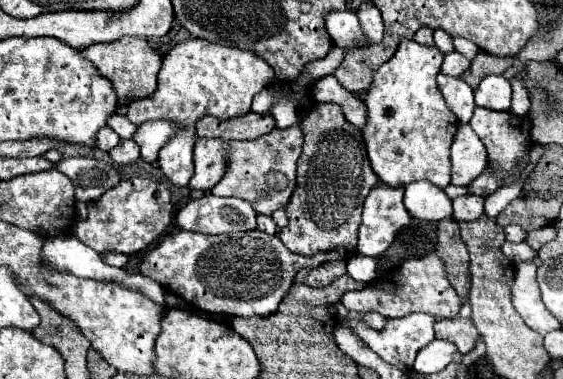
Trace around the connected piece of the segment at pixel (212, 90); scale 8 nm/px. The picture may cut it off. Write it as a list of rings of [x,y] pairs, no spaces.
[[[189,38],[177,44],[159,70],[159,82],[153,96],[129,104],[127,118],[133,124],[145,120],[169,120],[179,128],[159,152],[159,166],[175,186],[187,186],[193,176],[193,144],[197,140],[195,122],[203,116],[235,118],[251,110],[251,100],[275,78],[273,68],[257,54],[231,46],[213,44],[209,40]]]

